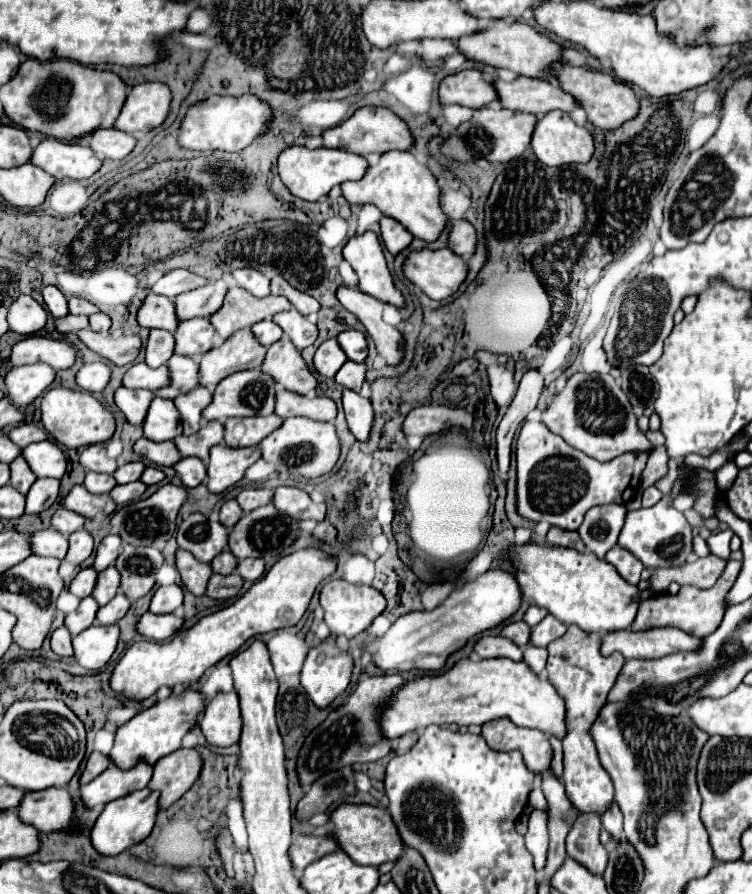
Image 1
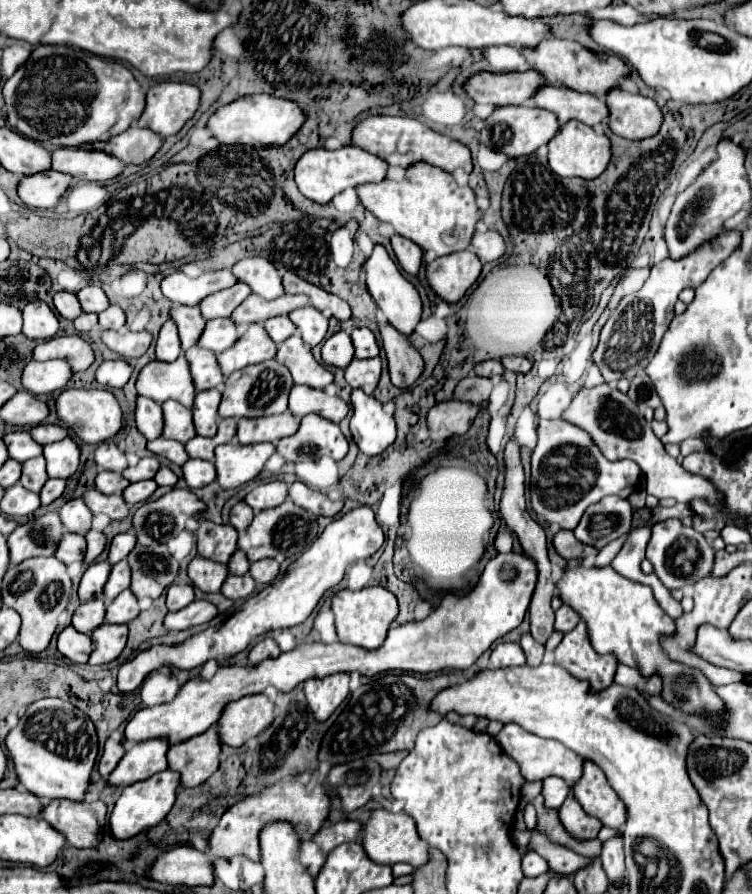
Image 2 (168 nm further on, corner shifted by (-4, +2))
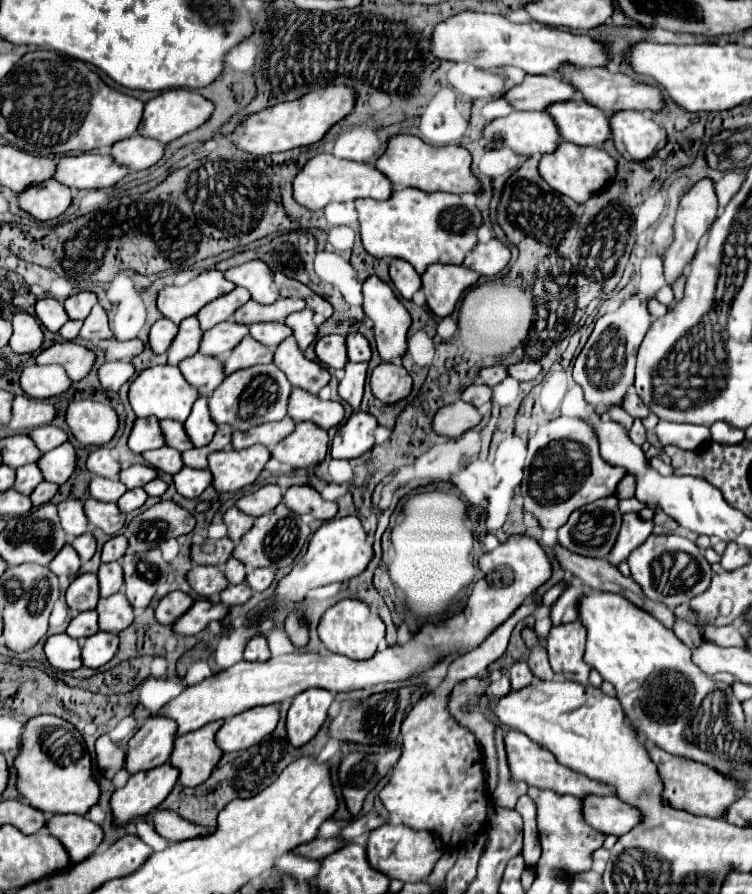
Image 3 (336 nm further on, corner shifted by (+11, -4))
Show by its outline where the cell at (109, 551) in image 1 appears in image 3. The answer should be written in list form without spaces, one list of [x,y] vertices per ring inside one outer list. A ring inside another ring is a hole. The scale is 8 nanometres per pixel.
[[[118,534],[118,536],[112,536],[104,548],[102,548],[102,562],[114,562],[114,560],[120,560],[124,556],[128,548],[128,540],[124,534]]]

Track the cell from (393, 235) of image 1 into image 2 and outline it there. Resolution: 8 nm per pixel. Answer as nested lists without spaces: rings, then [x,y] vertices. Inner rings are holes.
[[[399,234],[391,236],[391,246],[393,246],[393,252],[395,252],[401,268],[409,274],[417,274],[417,270],[421,266],[423,250],[419,246],[415,246],[415,242],[411,242]]]

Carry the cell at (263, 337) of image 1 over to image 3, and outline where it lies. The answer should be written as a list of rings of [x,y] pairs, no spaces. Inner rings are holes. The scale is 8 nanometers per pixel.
[[[262,322],[262,324],[250,324],[250,336],[274,350],[282,340],[292,336],[292,330],[282,322]]]

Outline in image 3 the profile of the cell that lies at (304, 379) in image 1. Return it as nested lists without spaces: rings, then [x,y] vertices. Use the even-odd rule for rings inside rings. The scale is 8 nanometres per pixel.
[[[292,336],[276,348],[274,364],[286,374],[294,388],[302,388],[312,394],[318,394],[330,382],[330,372],[324,366],[308,360]]]

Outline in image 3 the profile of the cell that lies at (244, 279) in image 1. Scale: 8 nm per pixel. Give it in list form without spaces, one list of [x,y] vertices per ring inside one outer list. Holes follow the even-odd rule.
[[[246,262],[242,266],[234,266],[224,272],[228,280],[232,280],[236,286],[246,288],[252,294],[252,300],[260,304],[272,304],[280,296],[272,282],[272,270],[266,262]]]

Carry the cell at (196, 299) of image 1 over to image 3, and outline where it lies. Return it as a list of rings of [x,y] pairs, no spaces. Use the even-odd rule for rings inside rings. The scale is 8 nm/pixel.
[[[234,288],[232,292],[224,294],[224,296],[216,298],[216,300],[212,300],[212,304],[206,304],[206,308],[198,312],[200,328],[210,330],[210,328],[214,328],[220,322],[230,320],[232,314],[240,306],[244,306],[248,300],[250,300],[250,292],[244,290],[244,288]]]

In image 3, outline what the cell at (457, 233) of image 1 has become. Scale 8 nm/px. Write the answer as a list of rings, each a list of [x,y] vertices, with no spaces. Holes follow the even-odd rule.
[[[490,240],[488,244],[478,244],[472,254],[466,256],[464,266],[480,272],[482,276],[500,274],[510,262],[510,250],[500,240]]]

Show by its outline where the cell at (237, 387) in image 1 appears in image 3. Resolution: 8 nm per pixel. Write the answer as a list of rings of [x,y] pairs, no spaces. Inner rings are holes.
[[[260,364],[228,374],[224,382],[214,390],[212,398],[208,398],[208,406],[216,424],[230,424],[234,430],[248,430],[264,422],[282,420],[286,416],[290,392],[292,386],[284,372],[276,368],[276,364]]]

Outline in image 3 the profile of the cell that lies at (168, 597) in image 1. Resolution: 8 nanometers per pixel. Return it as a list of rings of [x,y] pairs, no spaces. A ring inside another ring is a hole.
[[[170,592],[158,602],[158,606],[156,606],[156,620],[160,624],[172,626],[184,612],[190,610],[192,604],[194,604],[194,600],[188,594],[184,594],[184,592]]]

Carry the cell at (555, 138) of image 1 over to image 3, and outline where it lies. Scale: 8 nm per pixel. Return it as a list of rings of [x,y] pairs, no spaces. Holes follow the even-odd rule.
[[[562,142],[556,152],[542,156],[538,170],[540,170],[540,176],[550,184],[552,190],[572,198],[578,204],[584,204],[592,194],[602,192],[614,180],[616,160],[612,156],[608,156],[602,148],[596,148],[596,146],[580,148],[580,146]]]

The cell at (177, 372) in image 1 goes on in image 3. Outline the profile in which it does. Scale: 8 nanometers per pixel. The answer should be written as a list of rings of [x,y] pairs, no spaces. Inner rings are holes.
[[[200,352],[196,356],[180,362],[180,372],[194,388],[200,390],[200,394],[204,398],[210,398],[212,392],[226,378],[224,376],[224,362],[216,356],[204,356]]]

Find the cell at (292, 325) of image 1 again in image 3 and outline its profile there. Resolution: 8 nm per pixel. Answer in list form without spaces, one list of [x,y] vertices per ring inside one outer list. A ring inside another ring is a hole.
[[[304,308],[304,310],[296,312],[296,314],[290,314],[290,316],[284,320],[284,324],[288,324],[288,326],[292,328],[294,338],[296,338],[296,342],[298,342],[300,350],[306,350],[306,348],[316,340],[318,328],[316,328],[316,324],[312,322],[312,316],[314,316],[314,312],[312,312],[310,308]]]

